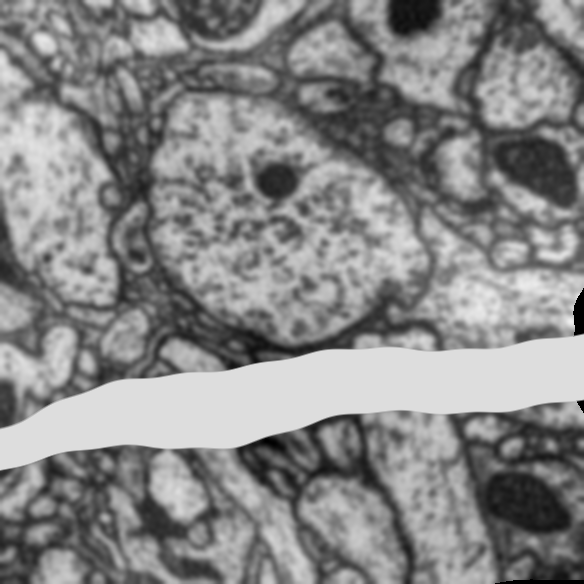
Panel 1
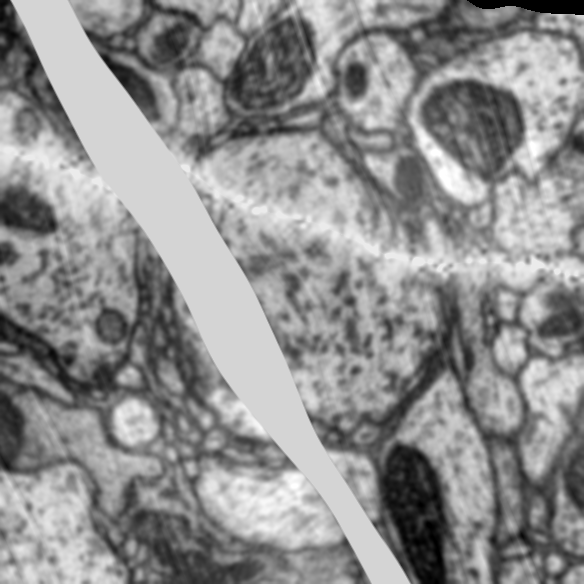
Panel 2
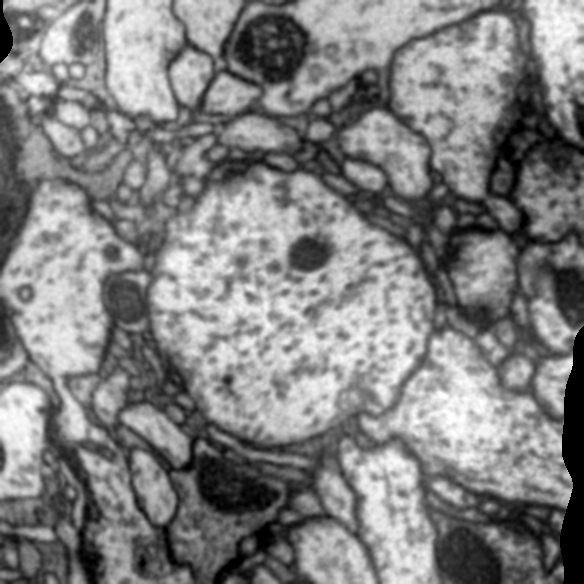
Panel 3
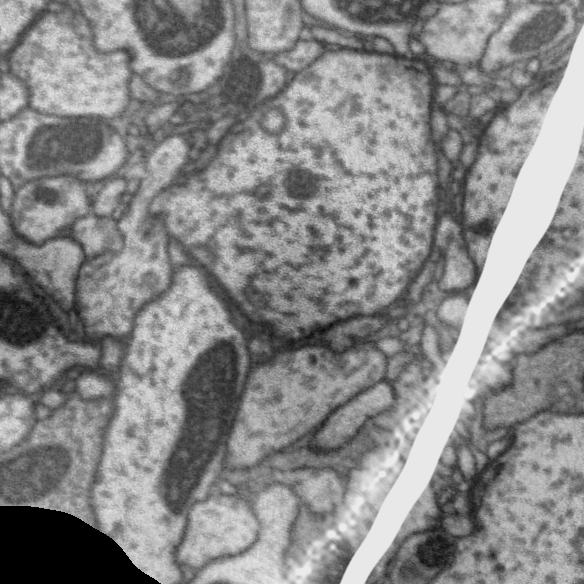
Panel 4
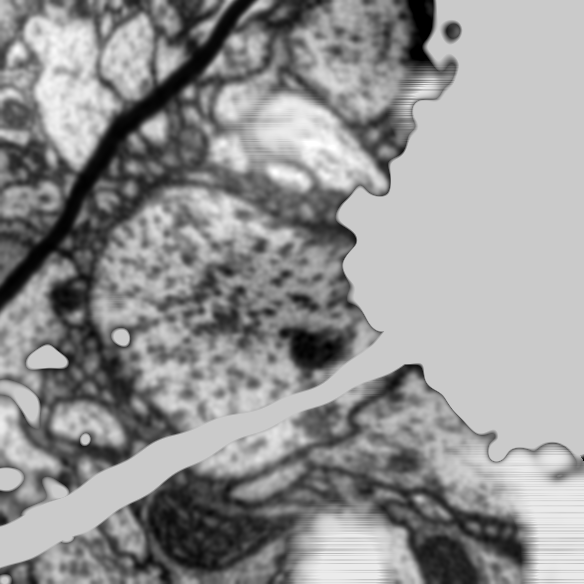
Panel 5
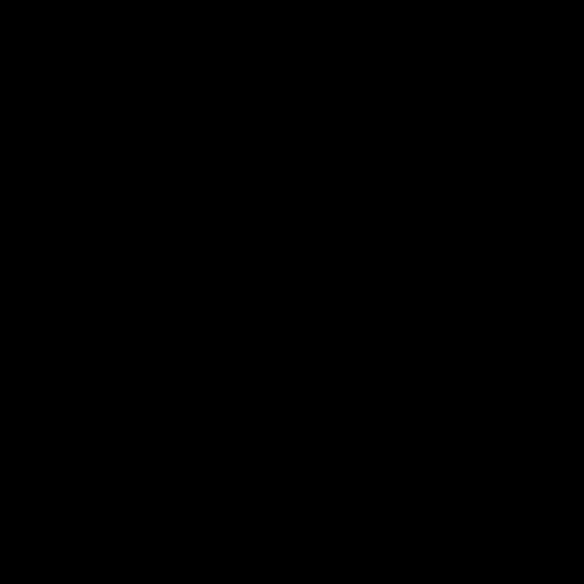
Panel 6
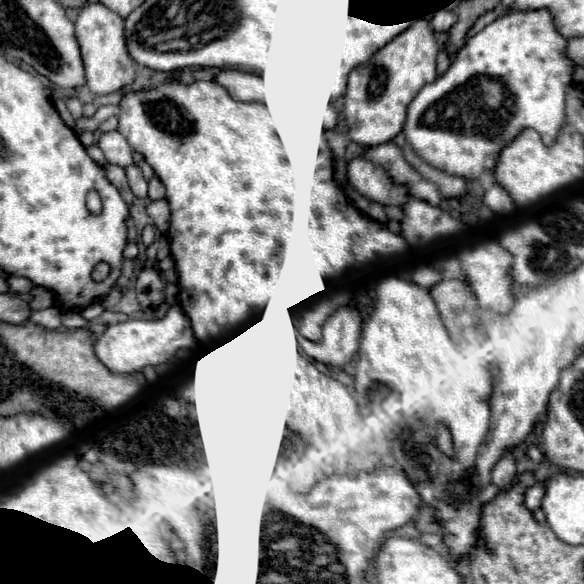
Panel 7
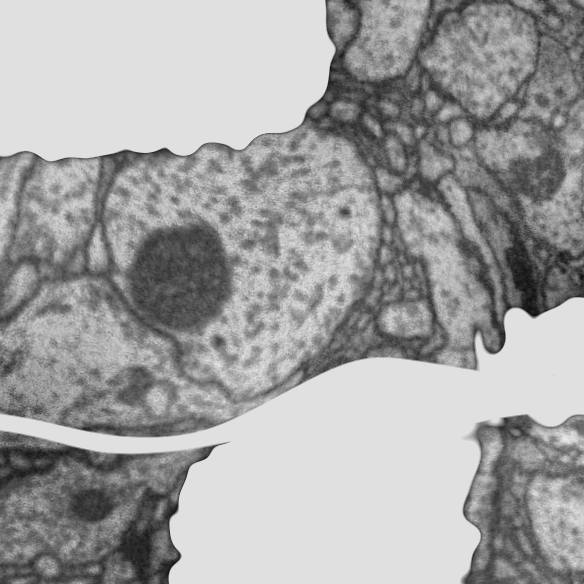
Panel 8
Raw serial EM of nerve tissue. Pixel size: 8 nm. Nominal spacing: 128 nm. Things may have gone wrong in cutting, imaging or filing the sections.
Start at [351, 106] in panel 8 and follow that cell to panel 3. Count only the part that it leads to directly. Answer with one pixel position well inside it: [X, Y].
[173, 195]

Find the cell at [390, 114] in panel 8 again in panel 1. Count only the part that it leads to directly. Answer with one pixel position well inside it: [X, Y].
[116, 103]

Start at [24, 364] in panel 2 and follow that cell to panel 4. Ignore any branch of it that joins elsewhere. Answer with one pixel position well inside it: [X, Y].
[535, 340]

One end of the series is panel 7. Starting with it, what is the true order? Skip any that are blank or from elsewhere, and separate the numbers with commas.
7, 2, 4, 1, 3, 5, 8

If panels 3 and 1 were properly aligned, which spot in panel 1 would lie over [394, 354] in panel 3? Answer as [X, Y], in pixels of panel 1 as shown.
[395, 269]

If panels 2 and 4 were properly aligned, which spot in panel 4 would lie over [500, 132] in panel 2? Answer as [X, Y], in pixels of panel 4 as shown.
[158, 6]

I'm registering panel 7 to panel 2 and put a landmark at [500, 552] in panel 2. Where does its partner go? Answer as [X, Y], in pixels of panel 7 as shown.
[502, 472]

